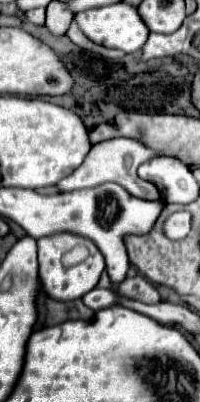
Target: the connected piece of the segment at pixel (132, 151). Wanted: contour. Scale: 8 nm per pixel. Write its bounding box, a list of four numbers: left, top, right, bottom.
[58,138,166,200]

